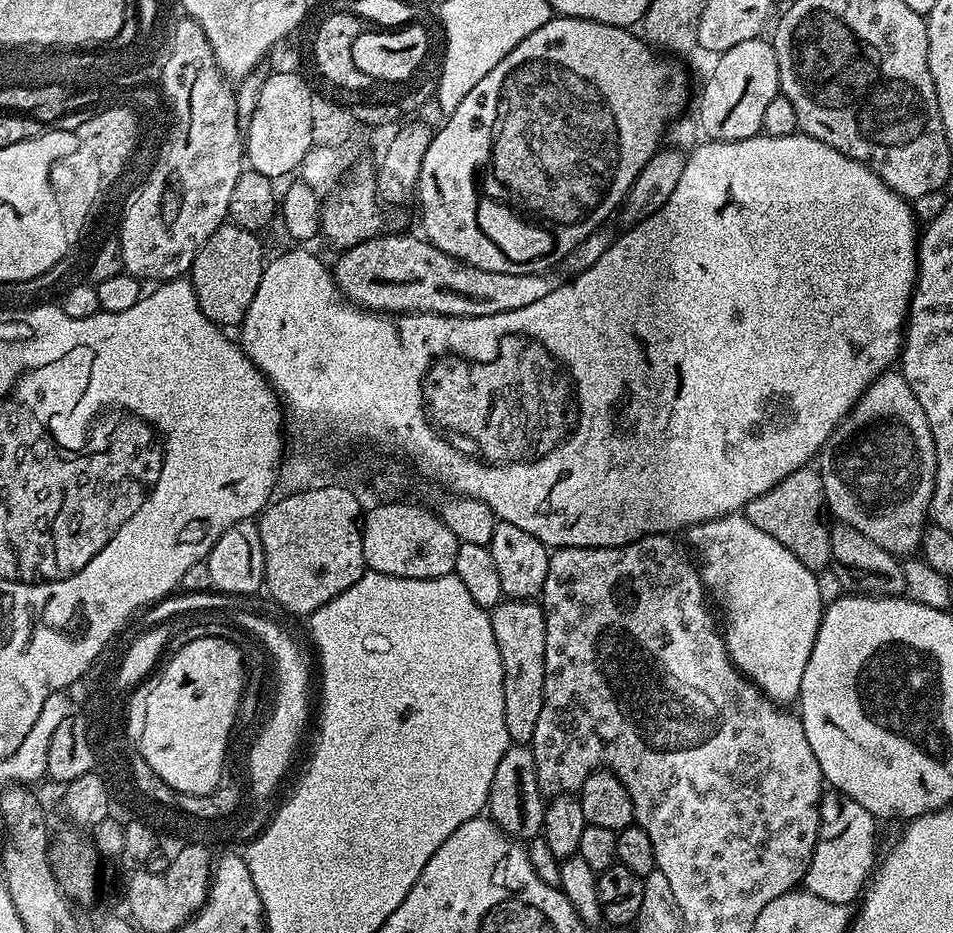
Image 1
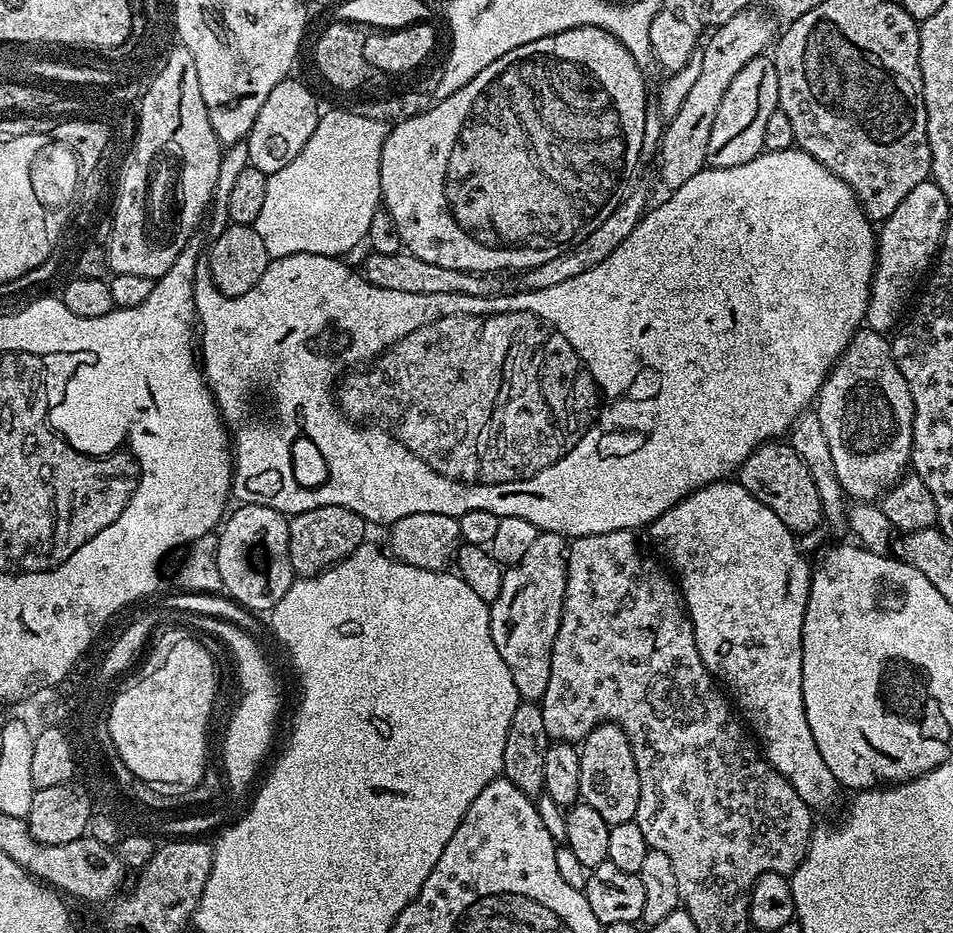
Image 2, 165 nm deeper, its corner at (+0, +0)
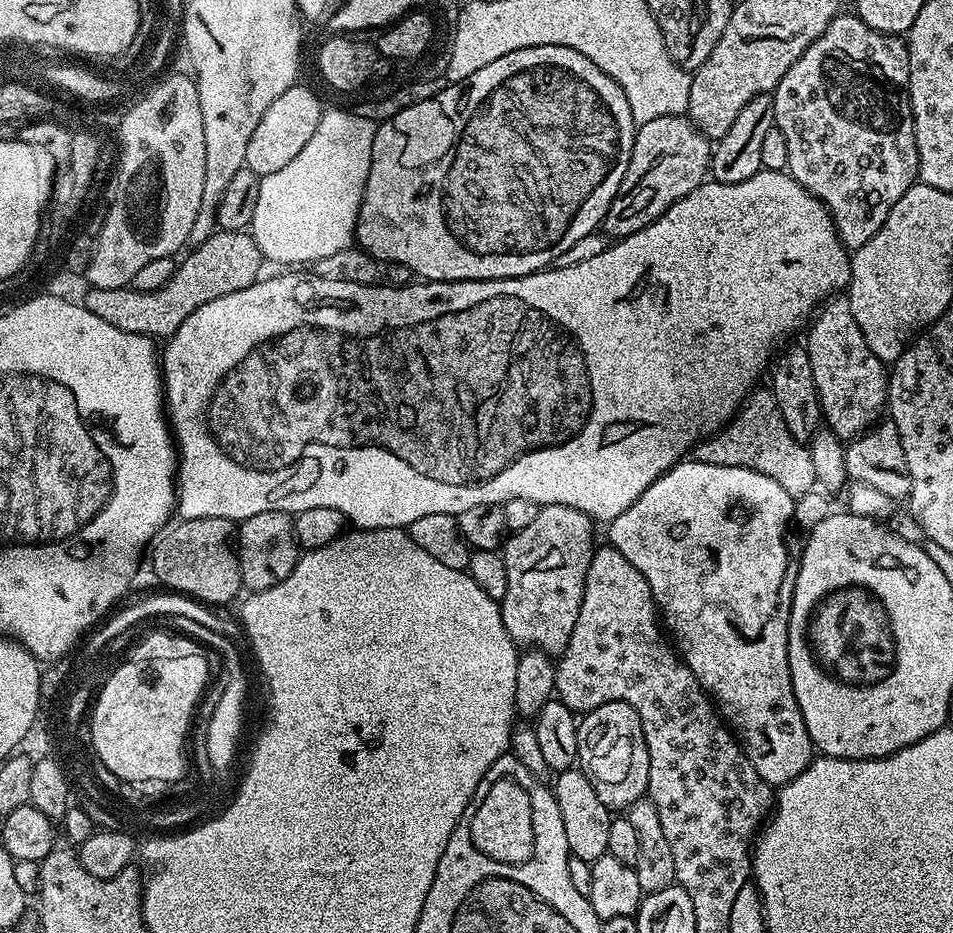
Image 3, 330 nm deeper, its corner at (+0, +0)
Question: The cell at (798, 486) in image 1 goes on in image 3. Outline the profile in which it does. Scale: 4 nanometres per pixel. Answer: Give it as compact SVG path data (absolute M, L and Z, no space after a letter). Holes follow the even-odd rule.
M753 391L749 395L748 399L741 404L739 412L719 429L718 434L709 435L691 449L691 459L714 466L742 466L750 470L758 470L758 474L766 474L766 478L774 478L774 482L778 482L778 486L786 489L786 494L790 494L793 498L800 497L817 487L814 461L810 459L810 450L807 443L796 440L794 434L790 434L790 430L782 418L782 410L778 410L776 398L771 391L760 391Z

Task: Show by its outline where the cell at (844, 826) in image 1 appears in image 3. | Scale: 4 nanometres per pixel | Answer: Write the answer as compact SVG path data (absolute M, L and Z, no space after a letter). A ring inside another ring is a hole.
M685 458L679 464L674 465L669 472L662 473L658 479L650 486L646 486L646 490L642 490L642 494L634 503L626 510L622 510L622 514L618 514L618 518L614 518L607 525L608 540L607 543L618 550L618 554L622 554L622 558L626 558L626 562L630 562L630 566L634 566L634 570L638 570L638 574L642 574L642 578L646 578L646 582L650 582L650 594L652 600L658 609L659 619L662 621L663 627L672 631L671 639L674 641L675 651L678 653L685 666L694 674L694 678L700 683L700 687L708 693L709 697L714 701L715 707L718 709L719 715L725 724L728 725L733 736L736 737L739 745L743 748L746 758L750 762L750 766L754 766L754 770L758 770L758 774L767 784L773 786L783 786L789 784L794 778L798 778L798 774L802 774L812 764L814 759L814 749L812 739L806 730L806 722L802 718L802 710L798 706L798 698L794 698L794 682L790 678L790 662L788 661L788 627L790 626L790 606L794 598L794 582L796 581L796 570L798 567L797 557L792 556L792 552L788 549L788 527L792 528L794 521L796 501L790 494L786 494L786 489L778 486L778 482L774 482L774 478L766 478L766 474L758 474L758 470L750 470L742 466L714 466L706 462L698 462L691 458Z

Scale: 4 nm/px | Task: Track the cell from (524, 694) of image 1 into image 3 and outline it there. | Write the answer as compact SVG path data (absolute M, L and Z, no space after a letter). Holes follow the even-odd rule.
M545 504L538 510L530 526L511 533L502 545L502 555L506 562L506 594L498 601L506 634L518 646L539 650L553 658L559 658L574 634L574 622L578 622L578 610L582 610L584 583L590 570L594 551L592 544L594 521L582 510L570 506Z

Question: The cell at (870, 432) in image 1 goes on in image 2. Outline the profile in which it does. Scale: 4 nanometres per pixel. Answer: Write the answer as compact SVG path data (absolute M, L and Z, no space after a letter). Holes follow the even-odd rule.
M867 326L859 328L840 355L835 368L824 380L814 411L822 422L826 442L830 445L838 482L853 501L875 501L909 471L914 438L914 402L910 398L910 386L906 386L906 378L902 378L902 370L898 370L894 362L892 345L885 333Z

